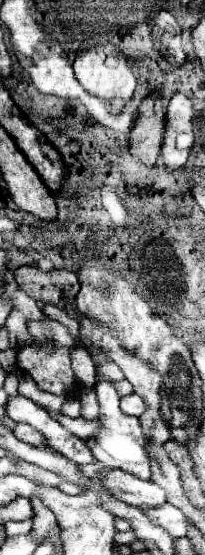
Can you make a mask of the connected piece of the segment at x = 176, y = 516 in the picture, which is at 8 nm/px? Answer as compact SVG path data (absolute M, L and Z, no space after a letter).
M171 503L163 505L163 507L155 507L155 509L143 509L143 513L153 521L159 523L163 529L167 529L175 539L179 537L187 537L189 533L189 519Z

